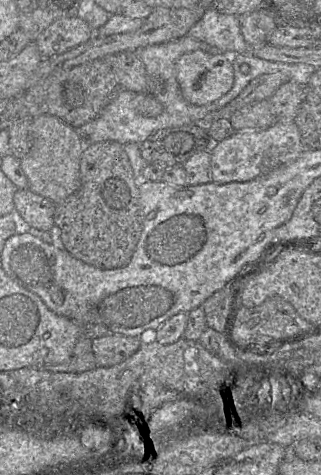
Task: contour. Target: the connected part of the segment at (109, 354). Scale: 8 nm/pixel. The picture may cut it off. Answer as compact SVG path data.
M105 335L92 340L97 367L111 367L132 356L141 346L139 337Z

